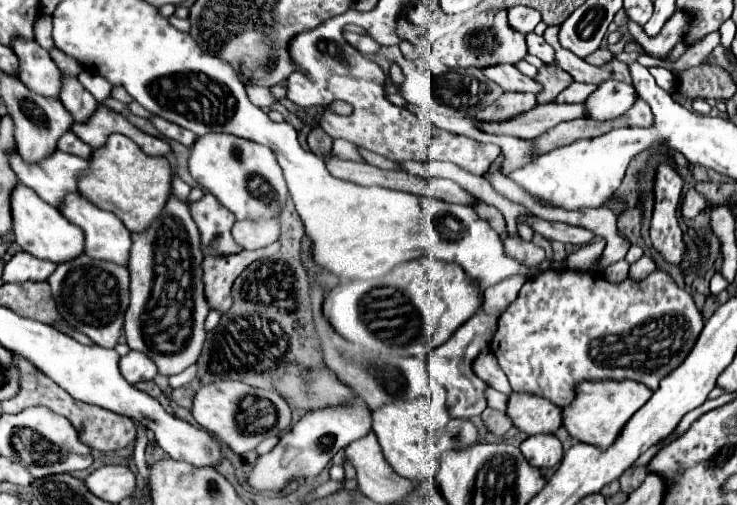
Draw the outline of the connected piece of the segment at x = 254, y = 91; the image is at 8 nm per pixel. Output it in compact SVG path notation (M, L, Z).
M248 82L248 84L246 84L246 92L248 92L248 98L250 98L256 106L260 106L260 108L266 108L266 106L268 106L266 102L278 102L278 100L272 96L270 88L266 88L266 86L256 86L256 84Z

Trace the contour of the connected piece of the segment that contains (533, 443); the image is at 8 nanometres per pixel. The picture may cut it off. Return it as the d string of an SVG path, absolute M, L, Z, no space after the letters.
M538 434L538 436L528 436L522 444L520 450L524 458L536 466L536 468L552 468L560 464L564 452L562 444L554 434Z

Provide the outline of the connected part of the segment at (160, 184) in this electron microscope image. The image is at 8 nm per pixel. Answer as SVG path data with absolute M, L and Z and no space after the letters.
M114 134L104 148L94 150L90 170L80 178L78 190L94 206L116 214L130 232L144 232L160 216L172 194L172 176L166 158L146 156L130 138Z

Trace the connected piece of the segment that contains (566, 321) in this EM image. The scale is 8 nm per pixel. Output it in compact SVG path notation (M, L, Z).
M550 268L522 286L518 298L500 316L490 348L498 354L498 364L514 392L544 396L556 406L566 406L574 400L574 390L584 380L634 380L656 390L658 382L684 362L702 326L704 318L694 298L662 270L654 270L644 280L626 278L614 284L594 272Z

